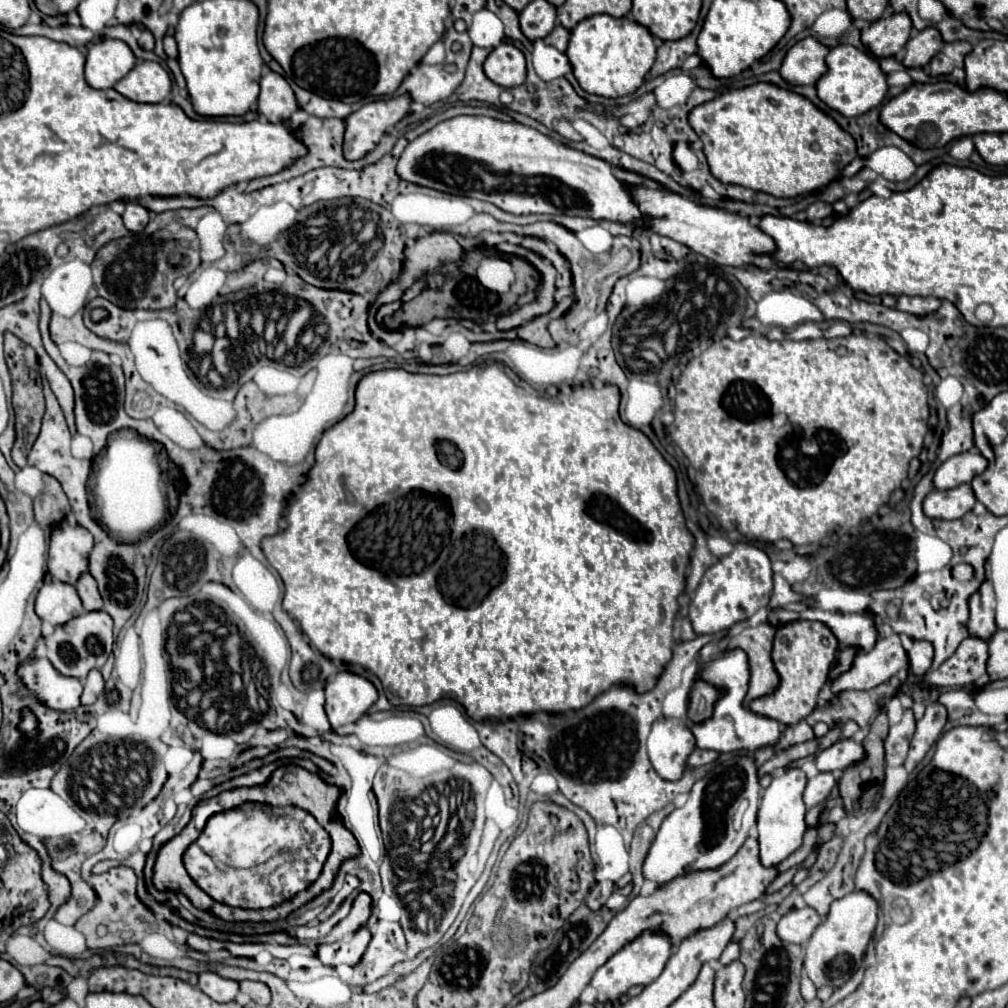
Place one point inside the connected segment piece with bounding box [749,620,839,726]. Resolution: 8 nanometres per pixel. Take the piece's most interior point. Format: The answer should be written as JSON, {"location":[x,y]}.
{"location":[803,652]}

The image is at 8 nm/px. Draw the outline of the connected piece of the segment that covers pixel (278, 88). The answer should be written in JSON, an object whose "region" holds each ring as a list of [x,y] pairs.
{"region":[[[267,72],[261,78],[261,94],[259,94],[259,114],[273,122],[285,122],[297,110],[297,100],[287,84],[287,80],[277,72]]]}

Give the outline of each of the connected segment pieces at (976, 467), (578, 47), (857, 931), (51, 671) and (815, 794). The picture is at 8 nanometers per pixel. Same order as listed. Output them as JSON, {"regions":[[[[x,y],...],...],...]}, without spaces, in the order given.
{"regions":[[[[963,452],[949,460],[945,460],[935,472],[935,488],[937,490],[951,490],[959,484],[971,482],[977,474],[983,474],[987,468],[987,458],[979,452]]],[[[595,14],[581,20],[571,32],[567,58],[579,86],[603,98],[619,98],[633,94],[645,80],[655,62],[655,44],[647,28],[627,18],[613,18],[609,14]]],[[[855,890],[853,894],[847,894],[845,898],[833,902],[829,916],[815,928],[805,948],[803,966],[815,988],[821,988],[825,984],[839,988],[853,976],[853,972],[861,966],[875,924],[877,924],[877,902],[869,894]]],[[[49,660],[25,662],[19,666],[19,676],[25,686],[33,690],[53,710],[75,710],[83,692],[83,684],[77,678],[61,676]]],[[[821,772],[819,776],[811,778],[811,780],[807,782],[805,792],[803,792],[803,800],[805,800],[805,804],[807,804],[809,808],[813,808],[815,804],[827,800],[827,796],[829,796],[831,790],[835,788],[835,784],[837,784],[837,780],[833,778],[831,772]]]]}

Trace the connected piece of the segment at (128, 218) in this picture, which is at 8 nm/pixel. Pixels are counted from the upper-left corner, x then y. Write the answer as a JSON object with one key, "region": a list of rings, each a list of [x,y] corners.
{"region":[[[129,202],[125,212],[123,212],[123,222],[125,222],[125,228],[133,234],[139,234],[143,232],[143,228],[147,226],[149,222],[149,210],[143,208],[141,204],[133,204]]]}

